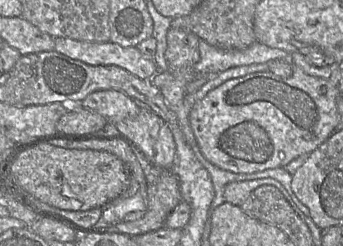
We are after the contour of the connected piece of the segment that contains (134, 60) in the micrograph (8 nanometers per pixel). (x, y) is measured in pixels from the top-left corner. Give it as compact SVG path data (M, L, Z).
M54 37L54 51L88 65L113 65L143 80L151 80L159 71L155 61L145 57L134 46L121 46L111 41L88 42Z

